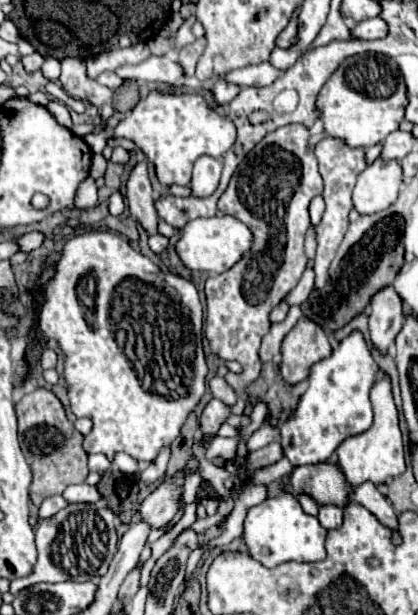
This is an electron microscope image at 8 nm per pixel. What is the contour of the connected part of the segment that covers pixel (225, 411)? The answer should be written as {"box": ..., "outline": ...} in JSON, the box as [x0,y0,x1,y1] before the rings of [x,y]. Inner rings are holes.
{"box":[201,398,245,436],"outline":[[[213,398],[213,400],[205,406],[205,410],[203,410],[203,414],[201,414],[201,432],[203,432],[203,434],[209,434],[209,436],[215,436],[217,430],[219,430],[219,426],[227,420],[229,414],[241,416],[243,410],[245,410],[245,398],[239,398],[237,404],[231,406],[231,408],[225,406],[221,400]]]}

